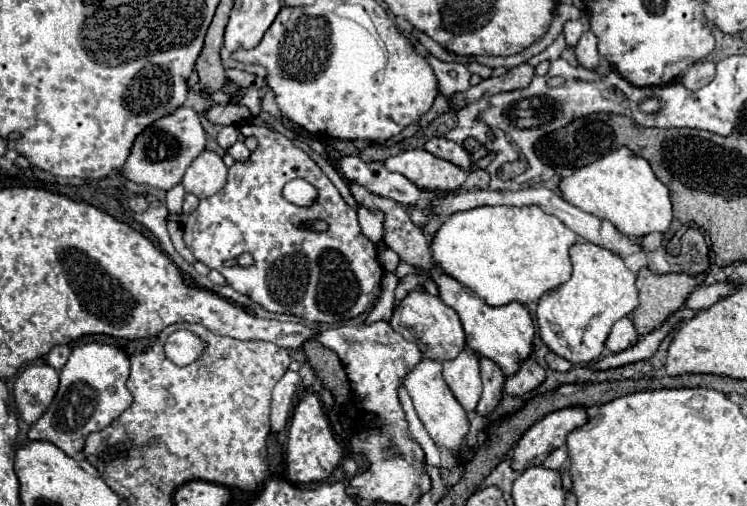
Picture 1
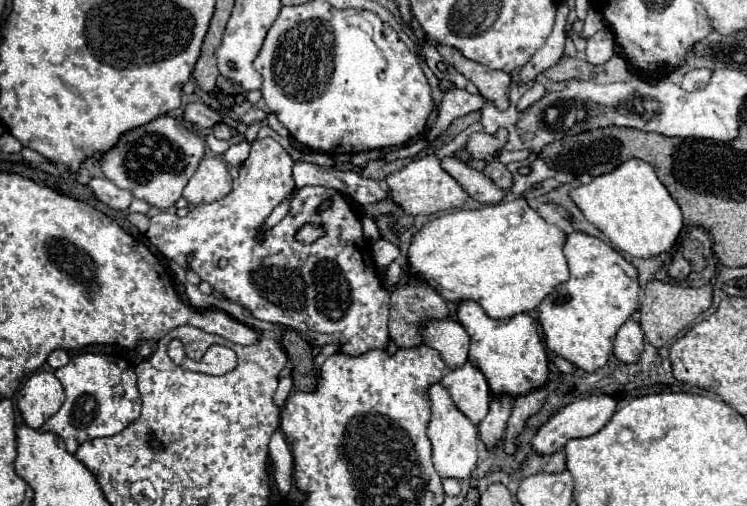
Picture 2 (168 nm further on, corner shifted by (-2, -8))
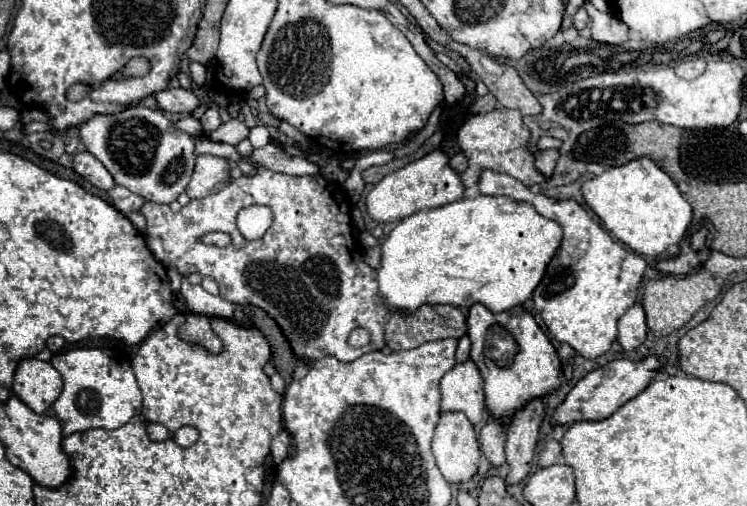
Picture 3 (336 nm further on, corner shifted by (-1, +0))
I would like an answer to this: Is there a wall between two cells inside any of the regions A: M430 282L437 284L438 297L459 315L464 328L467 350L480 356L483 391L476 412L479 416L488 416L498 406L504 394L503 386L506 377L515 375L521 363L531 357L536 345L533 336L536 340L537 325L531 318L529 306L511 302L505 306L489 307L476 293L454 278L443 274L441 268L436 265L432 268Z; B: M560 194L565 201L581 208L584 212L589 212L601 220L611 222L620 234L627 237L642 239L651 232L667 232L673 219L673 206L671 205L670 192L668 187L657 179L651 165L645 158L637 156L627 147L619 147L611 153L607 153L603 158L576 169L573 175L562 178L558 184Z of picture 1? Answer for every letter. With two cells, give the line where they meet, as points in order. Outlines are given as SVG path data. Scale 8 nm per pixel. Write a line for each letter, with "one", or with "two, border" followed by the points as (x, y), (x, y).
A: two, border (480, 357), (490, 359), (506, 376)
B: one

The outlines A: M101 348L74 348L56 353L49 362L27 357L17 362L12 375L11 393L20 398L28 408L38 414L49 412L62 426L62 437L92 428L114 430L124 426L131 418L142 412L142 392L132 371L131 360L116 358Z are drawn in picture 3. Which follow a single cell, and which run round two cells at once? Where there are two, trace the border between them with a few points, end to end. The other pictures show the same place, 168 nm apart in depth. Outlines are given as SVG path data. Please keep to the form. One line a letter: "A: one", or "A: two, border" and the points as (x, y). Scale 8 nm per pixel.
A: two, border (48, 363), (59, 373), (62, 379), (62, 389), (49, 406), (48, 411)

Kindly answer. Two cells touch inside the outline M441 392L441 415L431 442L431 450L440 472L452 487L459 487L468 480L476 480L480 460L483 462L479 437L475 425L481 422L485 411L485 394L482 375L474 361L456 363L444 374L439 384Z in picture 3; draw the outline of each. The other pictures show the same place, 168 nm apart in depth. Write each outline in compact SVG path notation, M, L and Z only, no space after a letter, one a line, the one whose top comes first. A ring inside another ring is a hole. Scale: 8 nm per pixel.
M474 361L456 363L441 378L439 387L441 413L463 413L474 426L481 422L486 414L485 394L482 375Z
M441 413L431 442L431 450L440 472L452 487L459 487L468 480L476 480L477 476L474 474L478 472L480 460L483 462L479 437L475 432L475 426L470 423L468 417L463 413Z

